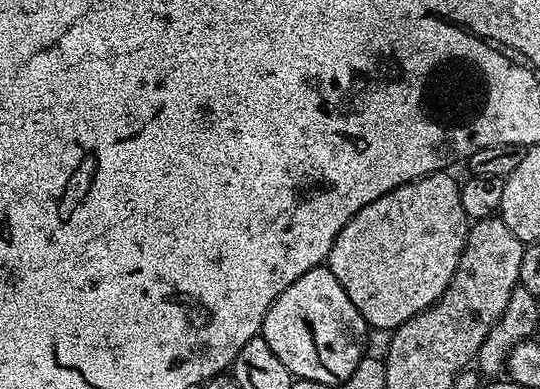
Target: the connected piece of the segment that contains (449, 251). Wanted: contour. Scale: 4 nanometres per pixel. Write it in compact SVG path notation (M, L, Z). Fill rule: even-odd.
M450 172L426 174L360 208L360 212L344 224L340 236L336 236L328 265L332 276L340 280L340 288L348 292L348 300L356 304L356 312L364 316L367 327L393 332L412 316L427 310L442 295L444 288L448 288L464 252L471 225L471 219L464 212L464 204L460 204L459 183L454 183Z

